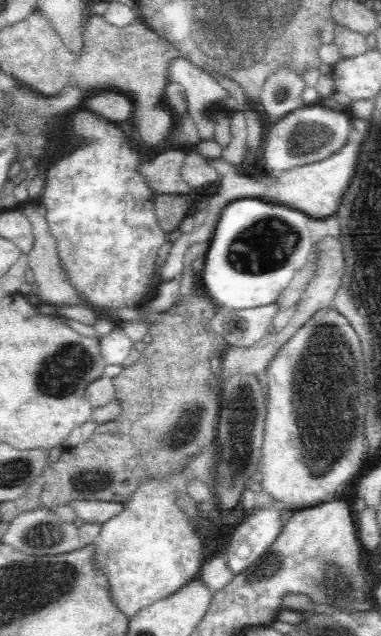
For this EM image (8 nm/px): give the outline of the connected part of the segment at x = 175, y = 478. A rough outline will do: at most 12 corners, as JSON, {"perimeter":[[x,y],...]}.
{"perimeter":[[217,446],[141,482],[94,565],[131,620],[198,577],[205,538],[175,497],[211,486]]}

